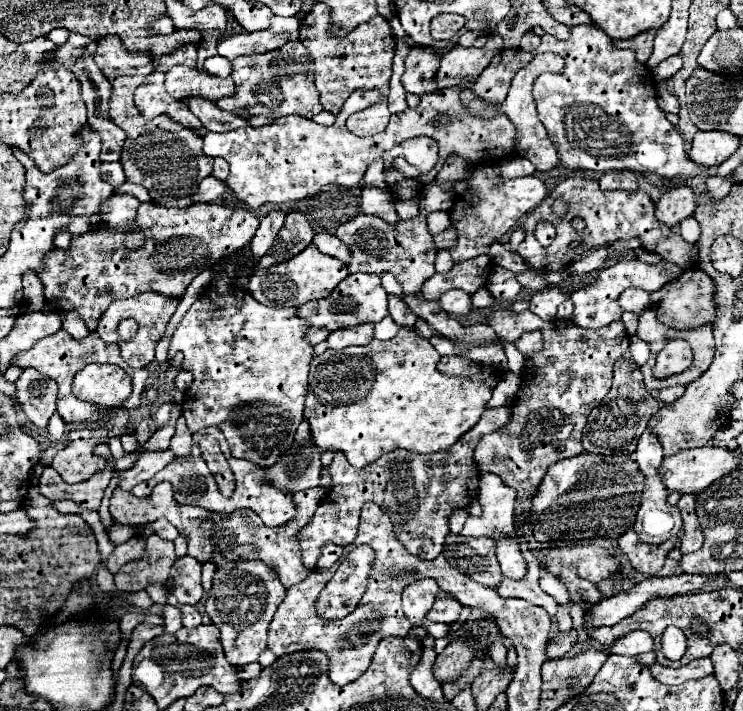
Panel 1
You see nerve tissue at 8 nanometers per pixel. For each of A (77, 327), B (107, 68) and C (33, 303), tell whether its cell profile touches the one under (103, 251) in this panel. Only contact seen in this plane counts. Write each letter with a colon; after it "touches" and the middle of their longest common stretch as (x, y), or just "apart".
A: touches (80, 317)
B: touches (172, 207)
C: touches (43, 289)

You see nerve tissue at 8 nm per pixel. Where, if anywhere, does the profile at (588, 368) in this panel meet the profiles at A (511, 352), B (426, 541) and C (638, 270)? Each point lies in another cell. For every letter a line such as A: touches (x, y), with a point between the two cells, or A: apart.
A: touches (523, 366)
B: touches (483, 436)
C: touches (592, 328)

